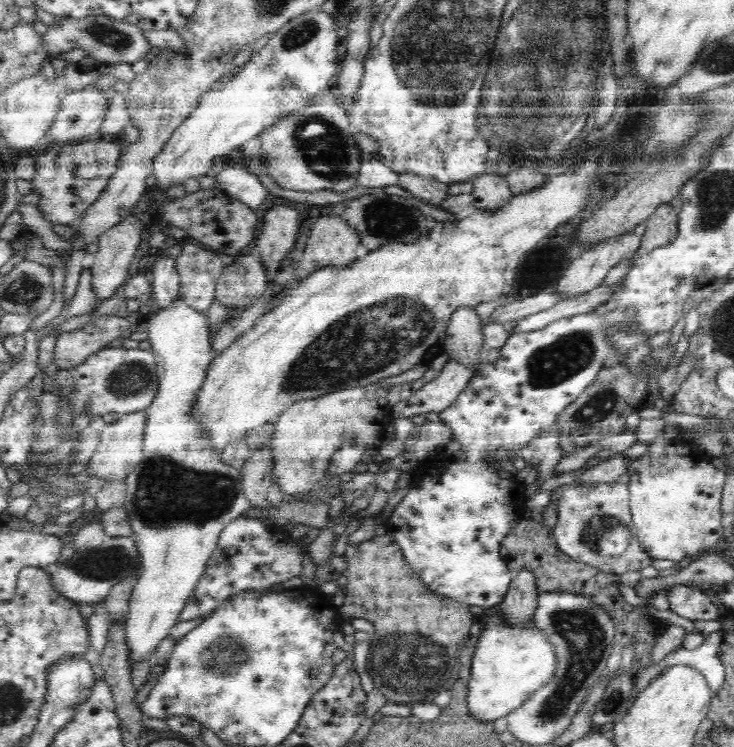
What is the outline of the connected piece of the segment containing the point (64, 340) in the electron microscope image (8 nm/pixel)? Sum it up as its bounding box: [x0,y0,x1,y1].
[55,315,134,369]

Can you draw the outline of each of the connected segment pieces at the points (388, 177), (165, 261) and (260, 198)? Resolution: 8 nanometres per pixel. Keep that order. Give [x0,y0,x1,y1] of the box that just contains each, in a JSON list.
[[358,153,399,188],[150,249,181,307],[215,164,270,209]]

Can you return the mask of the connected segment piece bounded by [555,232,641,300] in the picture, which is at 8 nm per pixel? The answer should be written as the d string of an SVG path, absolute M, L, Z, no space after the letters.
M626 232L612 240L602 241L592 250L586 250L563 270L555 292L563 300L568 300L602 285L610 268L626 260L629 252L636 251L640 240L641 236Z

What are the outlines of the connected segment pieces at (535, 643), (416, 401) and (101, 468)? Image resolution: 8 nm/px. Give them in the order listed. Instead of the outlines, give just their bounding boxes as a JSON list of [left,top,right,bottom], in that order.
[[464,612,555,722],[392,359,475,418],[86,411,146,484]]

